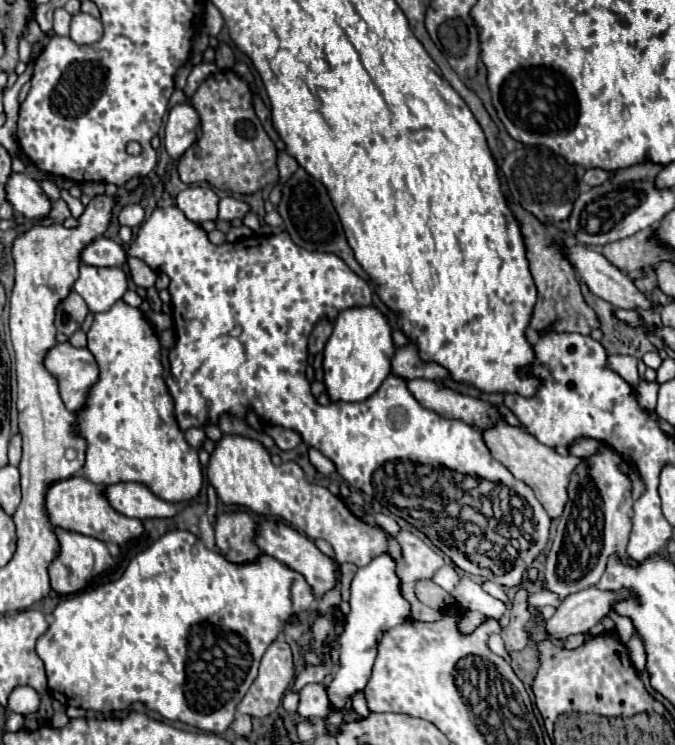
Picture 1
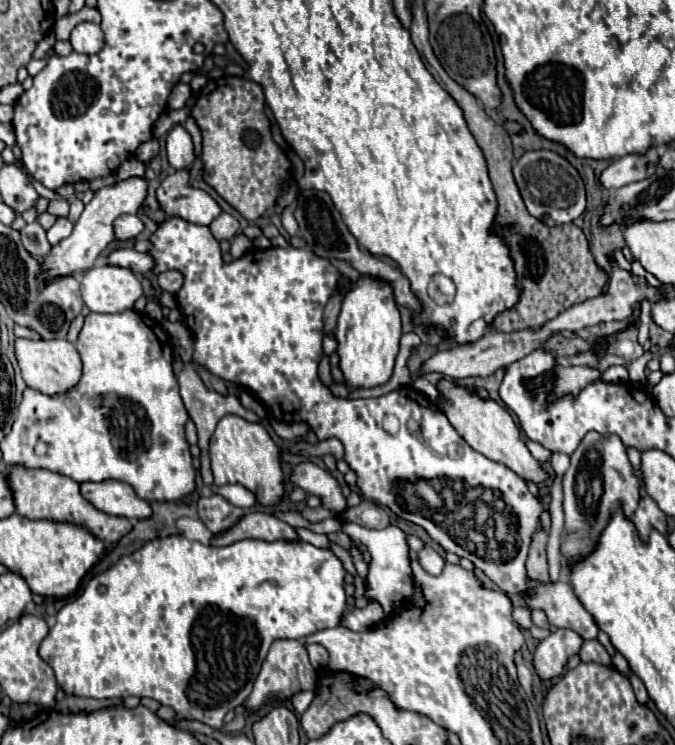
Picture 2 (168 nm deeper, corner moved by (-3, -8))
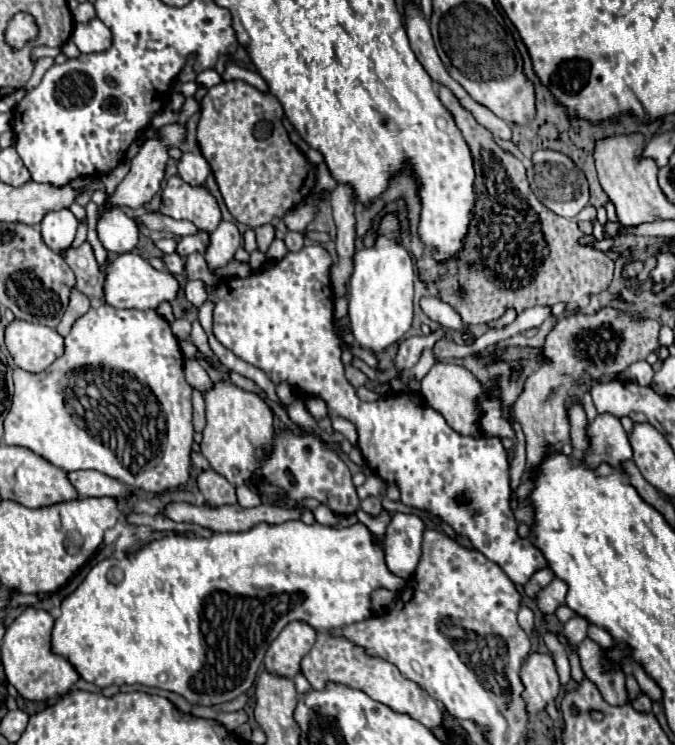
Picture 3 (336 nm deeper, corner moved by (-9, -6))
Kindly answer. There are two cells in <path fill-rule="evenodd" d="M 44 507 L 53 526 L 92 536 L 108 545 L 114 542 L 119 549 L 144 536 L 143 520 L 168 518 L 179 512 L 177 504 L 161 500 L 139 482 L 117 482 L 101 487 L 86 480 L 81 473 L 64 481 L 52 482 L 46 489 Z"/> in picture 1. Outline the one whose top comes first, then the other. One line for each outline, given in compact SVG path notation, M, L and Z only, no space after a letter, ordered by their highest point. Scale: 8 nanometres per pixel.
M81 473L75 474L75 477L66 478L64 481L52 482L46 489L44 507L53 526L79 532L84 536L92 536L97 540L103 540L108 545L114 542L120 546L119 549L124 548L133 539L142 538L145 533L143 521L128 518L116 512L106 500L103 487L89 482L81 476Z
M117 482L103 487L110 506L128 516L143 521L152 518L168 518L179 512L177 504L165 502L139 482Z

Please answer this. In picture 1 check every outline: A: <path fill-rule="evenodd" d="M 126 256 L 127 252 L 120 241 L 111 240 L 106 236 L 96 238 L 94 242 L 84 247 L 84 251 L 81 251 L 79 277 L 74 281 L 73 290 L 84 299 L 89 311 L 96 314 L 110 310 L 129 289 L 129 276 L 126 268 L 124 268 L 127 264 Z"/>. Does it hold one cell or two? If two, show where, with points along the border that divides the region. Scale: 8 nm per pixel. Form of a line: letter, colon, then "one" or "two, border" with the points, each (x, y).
A: two, border (81, 263), (96, 266), (123, 267)

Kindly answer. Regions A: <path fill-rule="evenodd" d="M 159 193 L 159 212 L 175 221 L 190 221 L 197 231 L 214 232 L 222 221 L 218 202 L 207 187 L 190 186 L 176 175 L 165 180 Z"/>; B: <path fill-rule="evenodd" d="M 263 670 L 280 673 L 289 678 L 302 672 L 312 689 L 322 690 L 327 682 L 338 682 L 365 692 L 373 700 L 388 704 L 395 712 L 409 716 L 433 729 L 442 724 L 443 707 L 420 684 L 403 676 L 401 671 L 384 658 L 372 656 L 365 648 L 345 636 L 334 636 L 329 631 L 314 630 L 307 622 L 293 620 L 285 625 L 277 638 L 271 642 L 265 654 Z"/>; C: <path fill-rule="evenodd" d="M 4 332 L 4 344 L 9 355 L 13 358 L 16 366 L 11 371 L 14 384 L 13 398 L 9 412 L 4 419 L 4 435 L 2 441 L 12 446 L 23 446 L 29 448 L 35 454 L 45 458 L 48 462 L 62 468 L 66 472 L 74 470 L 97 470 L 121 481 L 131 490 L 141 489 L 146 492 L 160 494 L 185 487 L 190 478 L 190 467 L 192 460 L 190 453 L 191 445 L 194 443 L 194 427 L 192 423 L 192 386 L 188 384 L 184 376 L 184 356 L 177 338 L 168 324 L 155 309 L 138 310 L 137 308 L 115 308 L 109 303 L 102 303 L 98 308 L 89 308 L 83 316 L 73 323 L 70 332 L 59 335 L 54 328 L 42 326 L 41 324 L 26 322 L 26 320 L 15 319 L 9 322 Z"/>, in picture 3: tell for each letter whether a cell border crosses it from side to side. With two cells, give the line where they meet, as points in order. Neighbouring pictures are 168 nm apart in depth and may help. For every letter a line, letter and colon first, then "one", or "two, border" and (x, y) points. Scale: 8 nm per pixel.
A: one
B: two, border (317, 631), (314, 643), (299, 662), (300, 671)
C: two, border (63, 335), (63, 351), (47, 367), (38, 372), (16, 367)

